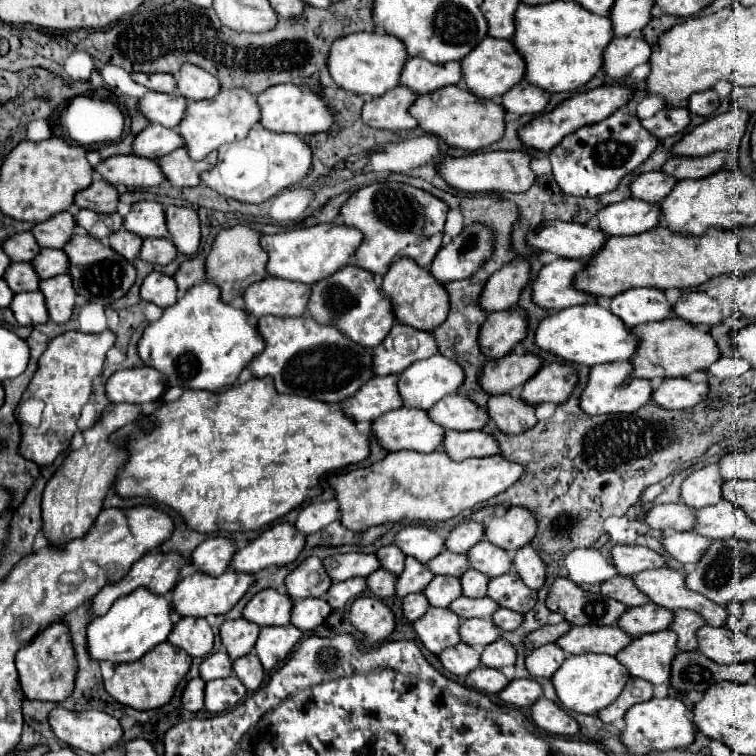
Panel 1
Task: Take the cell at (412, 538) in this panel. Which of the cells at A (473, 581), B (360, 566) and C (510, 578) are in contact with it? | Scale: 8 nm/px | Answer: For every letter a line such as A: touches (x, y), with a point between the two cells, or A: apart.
A: apart
B: apart
C: apart

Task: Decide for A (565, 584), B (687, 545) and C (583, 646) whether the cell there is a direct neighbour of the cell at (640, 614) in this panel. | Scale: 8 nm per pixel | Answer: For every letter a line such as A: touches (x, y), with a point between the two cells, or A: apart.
A: touches (621, 615)
B: apart
C: touches (625, 631)

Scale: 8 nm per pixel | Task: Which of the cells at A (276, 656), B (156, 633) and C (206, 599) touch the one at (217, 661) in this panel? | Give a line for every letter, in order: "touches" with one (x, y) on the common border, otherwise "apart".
A: apart
B: apart
C: apart

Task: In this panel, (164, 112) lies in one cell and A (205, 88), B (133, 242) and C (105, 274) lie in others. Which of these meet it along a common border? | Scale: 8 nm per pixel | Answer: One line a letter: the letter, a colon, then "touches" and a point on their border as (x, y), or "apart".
A: touches (181, 95)
B: apart
C: apart

